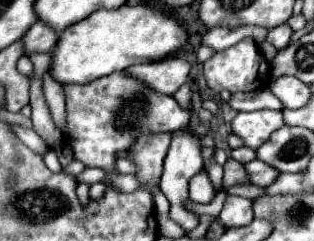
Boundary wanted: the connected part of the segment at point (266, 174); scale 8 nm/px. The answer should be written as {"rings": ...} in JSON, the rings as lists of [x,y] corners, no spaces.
{"rings":[[[249,161],[245,165],[245,171],[249,175],[249,183],[253,185],[261,185],[261,187],[269,187],[275,179],[277,179],[277,169],[269,167],[269,165],[263,165],[261,161]]]}

